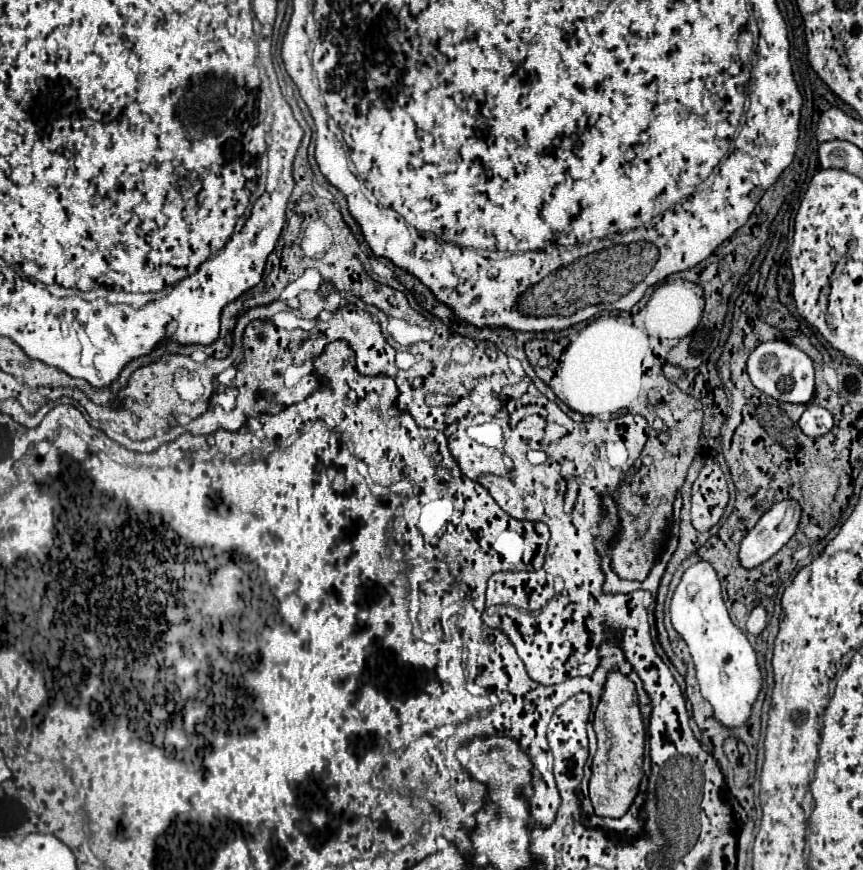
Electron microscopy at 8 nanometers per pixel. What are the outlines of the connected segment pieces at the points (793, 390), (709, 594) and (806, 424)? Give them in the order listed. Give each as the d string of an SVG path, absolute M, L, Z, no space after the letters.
M770 340L762 342L748 358L748 376L752 384L764 392L766 396L790 402L790 404L808 404L814 398L814 366L812 360L792 346L786 340Z
M708 562L692 564L674 590L670 604L670 620L678 634L682 634L696 666L700 692L714 710L714 718L724 728L740 728L748 722L752 706L762 688L762 676L756 662L756 652L748 638L732 624L722 600L716 570Z
M811 404L800 418L800 428L810 438L824 436L824 434L828 434L832 430L832 416L823 407Z

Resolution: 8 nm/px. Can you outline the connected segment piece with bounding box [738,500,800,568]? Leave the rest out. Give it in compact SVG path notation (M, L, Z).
M796 500L776 502L752 528L740 544L740 564L756 568L772 558L796 532L800 520L800 506Z

